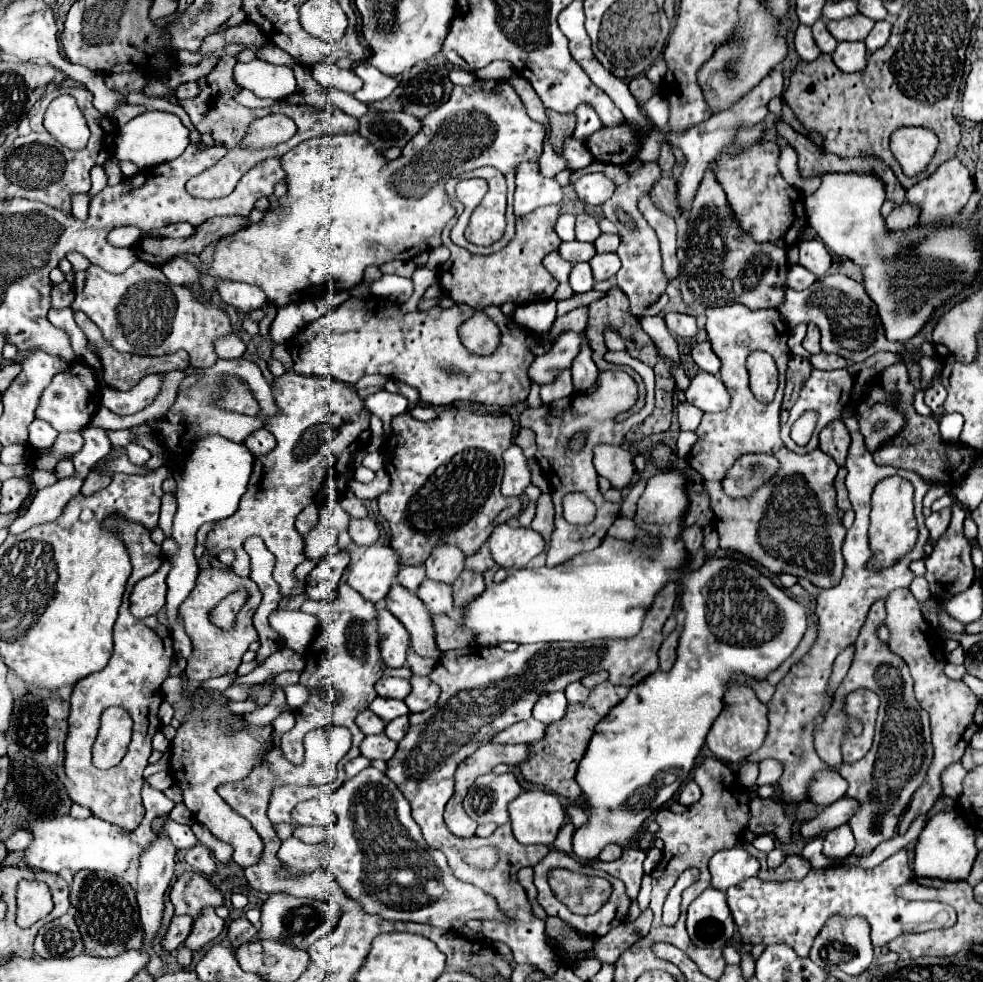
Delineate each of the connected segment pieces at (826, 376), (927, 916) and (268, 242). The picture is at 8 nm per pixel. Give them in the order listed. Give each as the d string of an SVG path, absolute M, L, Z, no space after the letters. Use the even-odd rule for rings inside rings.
M843 368L843 370L833 370L833 372L813 370L811 376L809 376L809 380L805 382L805 386L803 386L803 390L801 390L797 402L795 402L793 408L789 410L789 422L787 422L787 424L781 424L781 438L783 438L783 442L785 442L787 446L791 446L791 450L797 452L797 454L805 454L805 452L815 450L815 448L819 446L819 432L821 432L829 422L841 418L845 406L849 404L851 388L853 388L853 376L851 376L845 368ZM803 410L817 410L817 412L819 412L819 422L817 422L817 428L815 428L815 432L813 432L809 444L807 444L807 446L797 446L797 444L789 438L789 430L791 430L791 424L803 414Z
M903 848L883 864L869 870L841 870L831 866L821 872L811 870L799 882L763 882L759 878L749 878L727 890L727 904L735 918L741 944L787 944L797 956L807 958L813 940L833 914L843 918L863 916L871 926L873 946L887 946L901 934L953 926L957 921L957 913L953 908L941 902L907 902L895 896L893 890L911 878L915 878L915 874L909 866L907 850Z
M477 80L473 86L467 86L467 88L455 86L449 102L441 104L433 114L427 114L423 118L423 128L411 138L411 142L403 148L401 158L397 158L397 160L385 160L381 156L381 152L377 152L377 148L367 138L359 136L357 132L355 134L319 136L319 138L305 140L305 142L301 142L299 146L295 146L293 150L289 150L287 154L281 156L281 166L287 172L287 178L285 178L287 194L279 198L279 206L273 208L273 210L267 210L267 214L263 216L261 222L257 222L257 224L253 224L253 226L249 226L249 228L245 228L245 230L241 230L237 234L225 238L215 250L215 258L213 258L213 264L209 268L209 274L215 276L215 278L229 278L229 280L259 286L275 306L287 306L291 302L301 302L301 296L303 298L313 298L313 292L327 294L327 292L337 292L337 290L351 290L353 286L363 282L365 268L369 268L369 266L381 266L381 264L385 264L389 260L403 260L405 262L405 260L411 260L413 256L417 256L419 252L429 252L431 248L441 246L441 230L449 222L449 218L455 216L455 210L449 204L449 198L447 198L447 194L443 190L443 184L445 184L445 180L455 178L455 176L459 176L463 172L475 170L479 166L493 166L505 176L507 183L507 209L505 214L507 224L503 238L507 238L507 236L511 236L511 192L515 190L515 166L517 166L517 162L523 162L523 160L539 160L543 138L545 138L543 124L539 124L539 122L535 122L535 120L531 120L527 116L521 98L517 96L517 92L507 82L503 82L503 80L501 82L499 80Z

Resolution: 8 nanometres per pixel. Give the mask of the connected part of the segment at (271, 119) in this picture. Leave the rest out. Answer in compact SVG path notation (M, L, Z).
M269 114L249 124L241 145L261 149L273 148L281 142L287 142L291 136L295 136L295 122L283 114Z

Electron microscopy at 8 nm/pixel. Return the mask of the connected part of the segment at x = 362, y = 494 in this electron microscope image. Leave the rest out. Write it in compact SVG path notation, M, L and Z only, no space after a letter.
M379 470L379 472L377 472L377 478L373 480L371 486L361 486L361 482L357 482L357 480L349 482L351 492L353 492L357 498L361 498L361 500L379 498L381 494L389 492L389 486L391 486L391 480L389 480L389 474L387 474L385 470Z

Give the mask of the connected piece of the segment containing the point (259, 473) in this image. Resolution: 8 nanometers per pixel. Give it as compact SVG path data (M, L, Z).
M295 372L277 378L277 406L279 414L267 424L267 430L271 430L277 438L277 448L271 454L255 458L249 488L241 498L239 510L209 532L205 548L211 548L215 556L223 548L233 548L237 558L231 568L237 576L247 578L251 566L249 554L243 550L243 542L249 536L259 536L277 558L273 578L279 584L281 596L297 596L305 592L305 584L295 578L295 568L305 560L305 546L293 526L293 518L309 502L313 502L315 494L327 480L329 468L339 458L343 462L351 452L369 444L371 414L365 410L355 386L335 378L299 376Z

